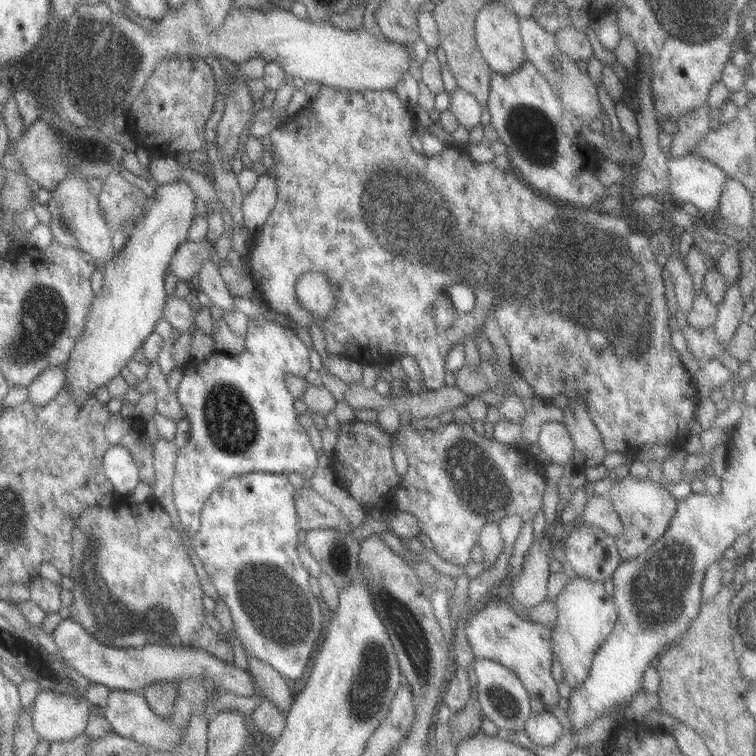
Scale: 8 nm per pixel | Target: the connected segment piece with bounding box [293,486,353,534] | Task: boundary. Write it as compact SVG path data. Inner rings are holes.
M305 486L294 492L294 509L297 526L303 532L330 528L346 534L352 533L353 527L345 520L339 509L321 494Z

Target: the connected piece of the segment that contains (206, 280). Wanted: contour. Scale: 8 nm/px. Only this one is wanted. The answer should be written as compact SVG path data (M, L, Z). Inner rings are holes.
M205 259L198 270L198 277L200 278L199 290L201 294L209 302L209 305L215 312L233 312L235 305L233 305L233 296L225 287L225 283L220 278L218 268L213 265L209 259Z

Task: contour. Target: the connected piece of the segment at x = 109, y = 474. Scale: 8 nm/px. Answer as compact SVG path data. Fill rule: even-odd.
M119 444L109 447L103 453L101 464L107 482L113 487L114 496L129 495L133 491L133 488L135 488L135 484L140 480L138 477L138 468L134 465L132 455Z

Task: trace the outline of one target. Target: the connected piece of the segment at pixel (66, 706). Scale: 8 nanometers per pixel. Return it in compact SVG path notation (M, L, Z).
M40 690L30 706L32 731L48 743L71 740L83 734L90 705L83 695Z

